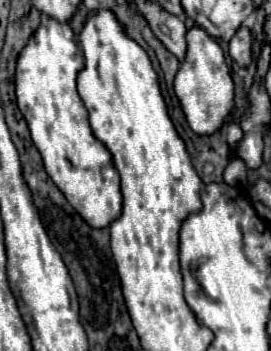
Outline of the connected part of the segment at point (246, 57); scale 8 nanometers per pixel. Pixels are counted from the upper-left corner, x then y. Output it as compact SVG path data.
M240 28L234 38L230 40L230 50L228 50L230 58L238 64L238 66L248 66L250 64L250 54L252 54L252 34L248 28Z

